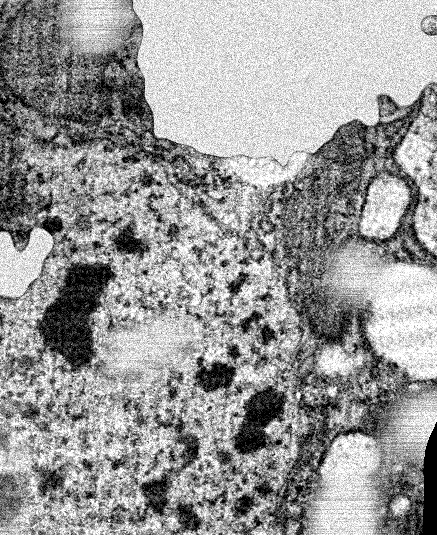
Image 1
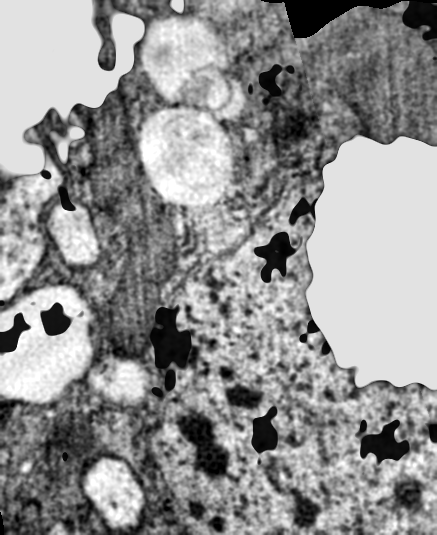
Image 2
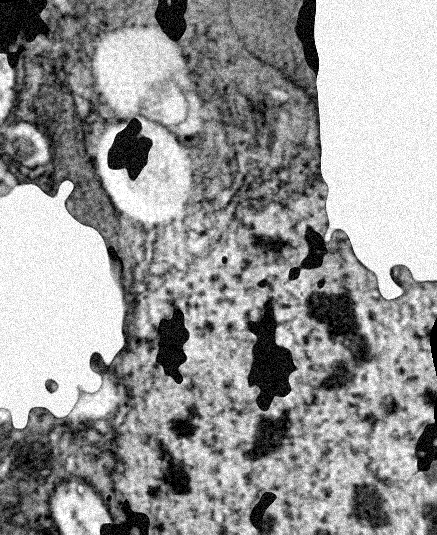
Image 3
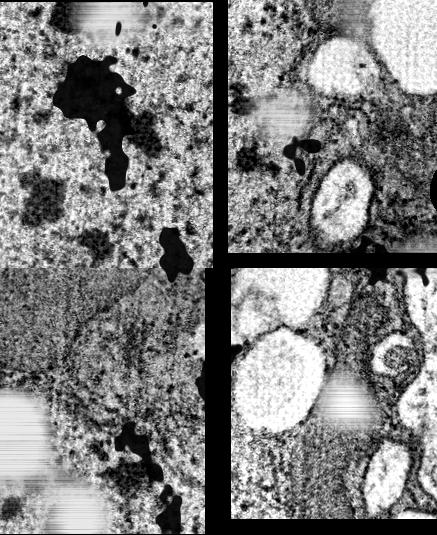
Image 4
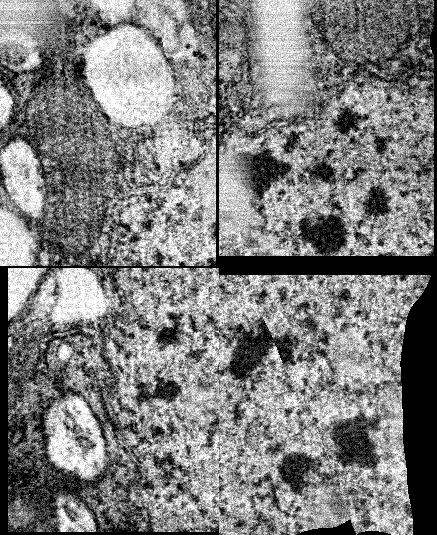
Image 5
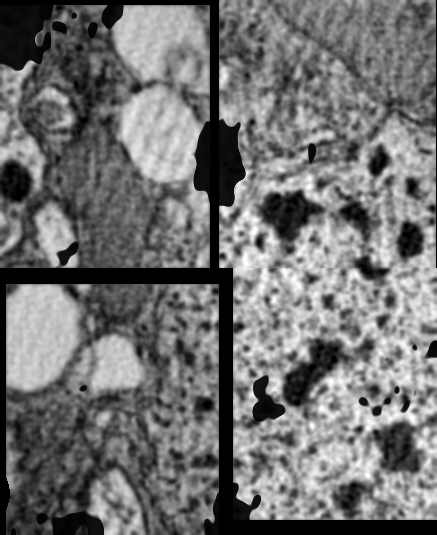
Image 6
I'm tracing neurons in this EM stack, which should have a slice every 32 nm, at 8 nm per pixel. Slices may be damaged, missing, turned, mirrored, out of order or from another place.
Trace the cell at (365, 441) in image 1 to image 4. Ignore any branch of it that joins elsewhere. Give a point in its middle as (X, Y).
(340, 208)

